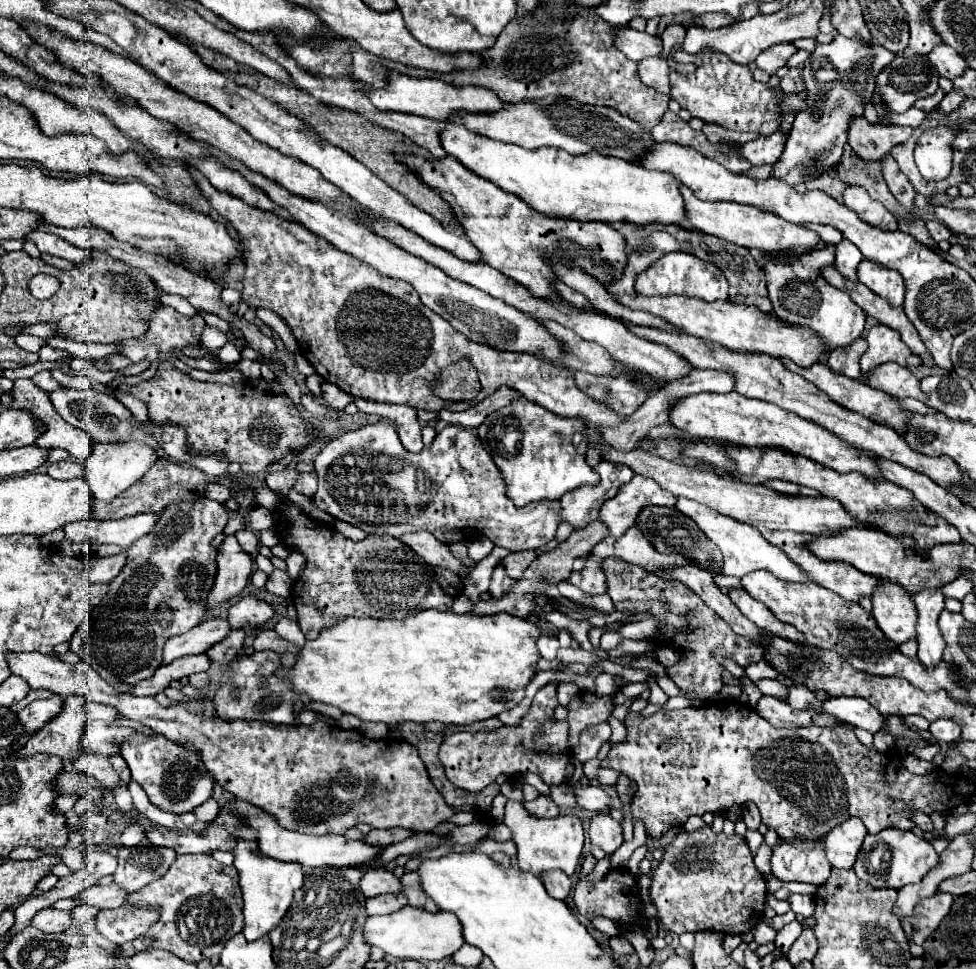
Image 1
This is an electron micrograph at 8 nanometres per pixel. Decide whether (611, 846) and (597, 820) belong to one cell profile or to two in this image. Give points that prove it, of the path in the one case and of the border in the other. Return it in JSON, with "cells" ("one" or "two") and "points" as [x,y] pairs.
{"cells":"one","points":[[607,833]]}

